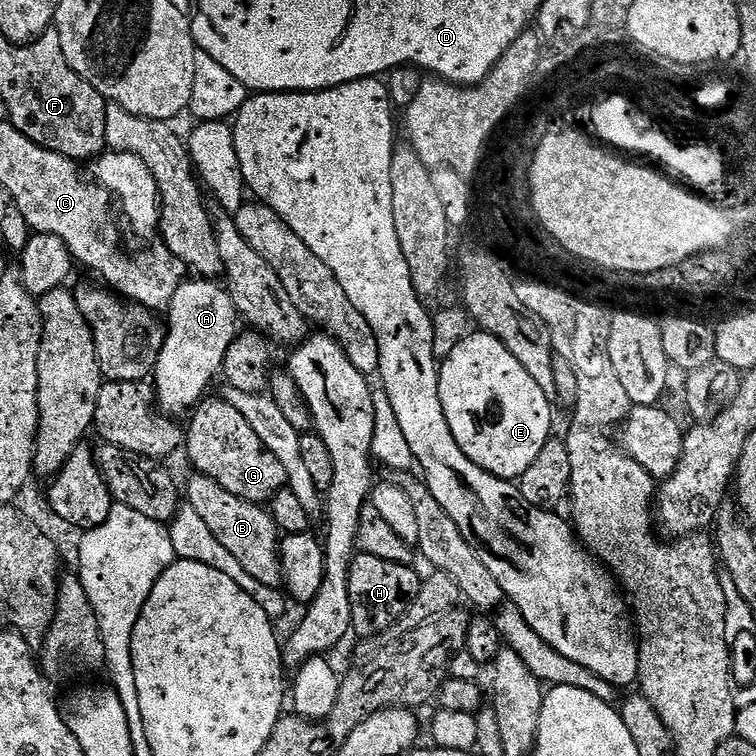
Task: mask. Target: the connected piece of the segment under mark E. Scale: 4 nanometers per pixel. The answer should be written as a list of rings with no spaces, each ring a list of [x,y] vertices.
[[[483,330],[459,340],[439,365],[438,394],[462,454],[503,480],[519,481],[553,435],[552,403],[498,338]]]

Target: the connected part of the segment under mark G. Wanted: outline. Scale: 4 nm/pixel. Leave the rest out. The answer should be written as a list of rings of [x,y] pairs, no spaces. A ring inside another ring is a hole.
[[[204,398],[191,409],[192,421],[186,424],[186,453],[195,471],[206,478],[214,478],[222,490],[230,490],[238,498],[251,504],[263,505],[271,501],[278,490],[288,483],[286,470],[270,450],[254,434],[250,422],[230,406],[223,398]]]

